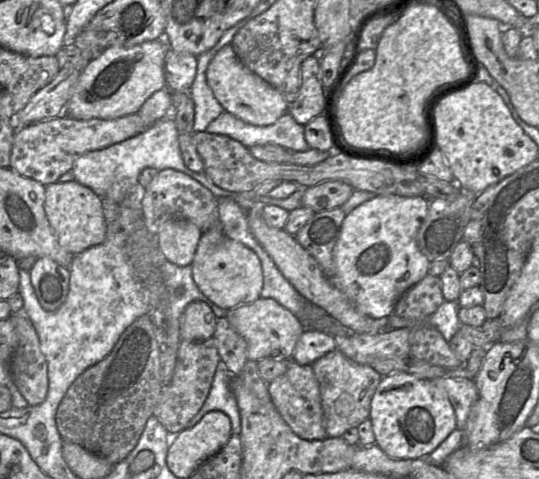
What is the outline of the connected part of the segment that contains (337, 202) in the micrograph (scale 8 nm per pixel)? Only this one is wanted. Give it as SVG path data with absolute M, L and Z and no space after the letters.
M328 180L306 188L302 205L315 213L340 207L353 194L354 188L341 180Z

